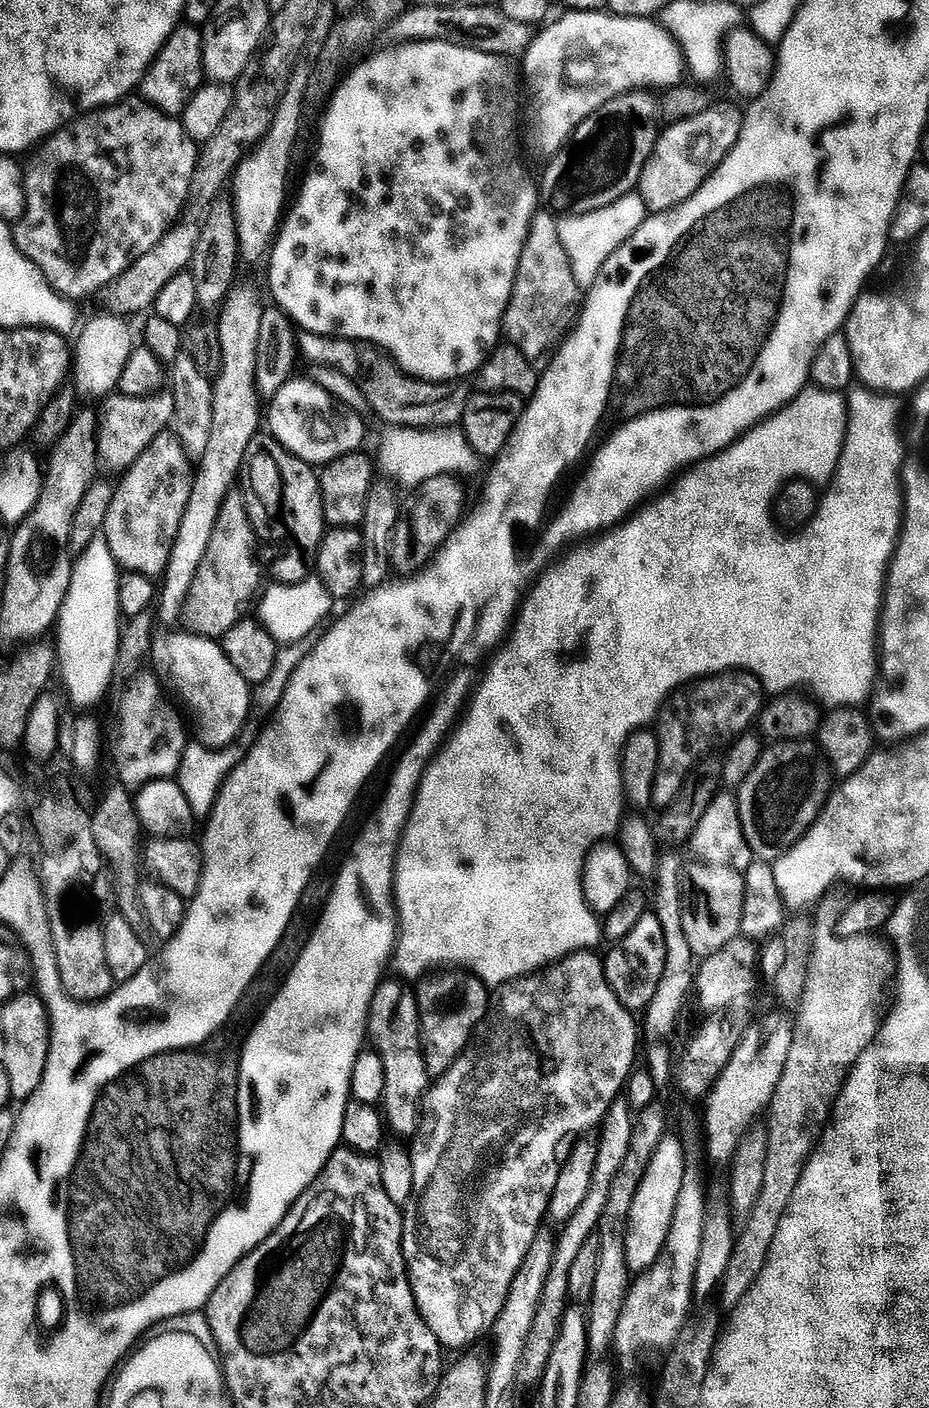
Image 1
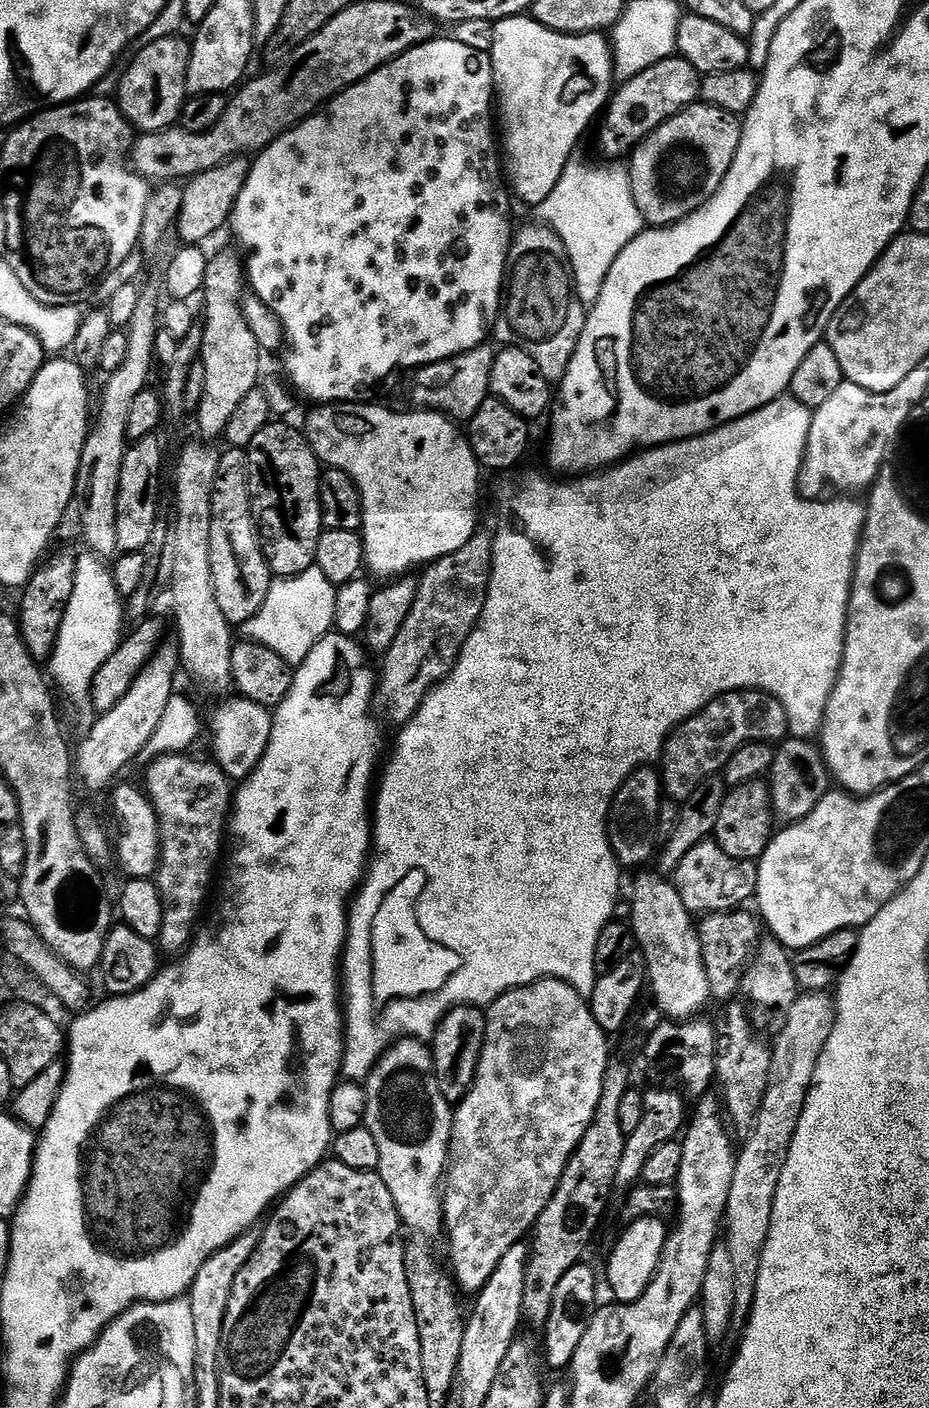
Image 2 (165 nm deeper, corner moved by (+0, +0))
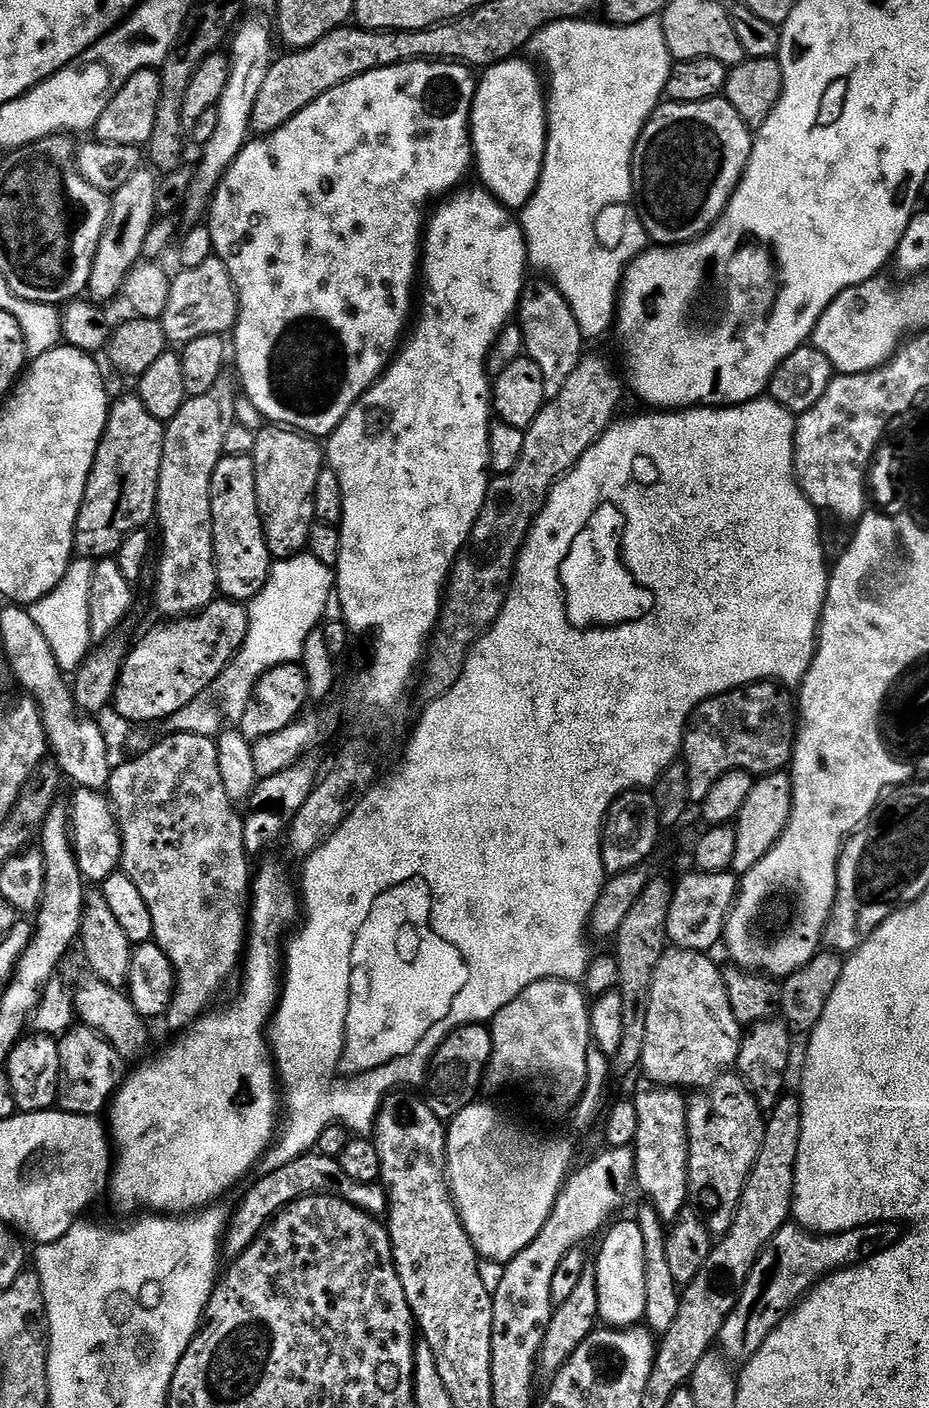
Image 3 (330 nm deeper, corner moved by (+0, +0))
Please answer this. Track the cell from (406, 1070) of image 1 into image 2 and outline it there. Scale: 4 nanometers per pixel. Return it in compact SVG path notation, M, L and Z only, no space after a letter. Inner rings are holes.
M405 1036L393 1040L372 1068L366 1081L368 1101L363 1118L363 1127L374 1134L378 1141L378 1169L382 1182L390 1190L400 1212L400 1219L408 1224L415 1233L427 1238L434 1238L444 1228L444 1198L442 1185L448 1170L448 1147L452 1141L453 1105L448 1103L438 1086L438 1078L432 1061L432 1049L425 1041L414 1036Z

